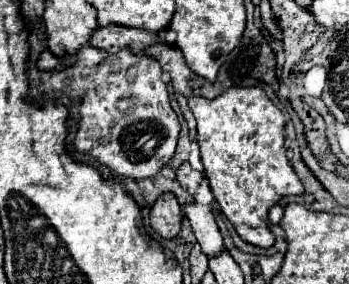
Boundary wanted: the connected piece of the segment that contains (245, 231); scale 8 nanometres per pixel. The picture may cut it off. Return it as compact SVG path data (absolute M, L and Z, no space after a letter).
M230 87L216 99L190 97L188 105L198 121L198 145L204 171L210 183L210 189L220 205L220 211L234 225L236 233L256 247L268 249L274 245L274 235L268 227L268 211L286 195L302 195L304 185L292 169L286 149L284 149L284 115L282 111L266 97L260 87Z

